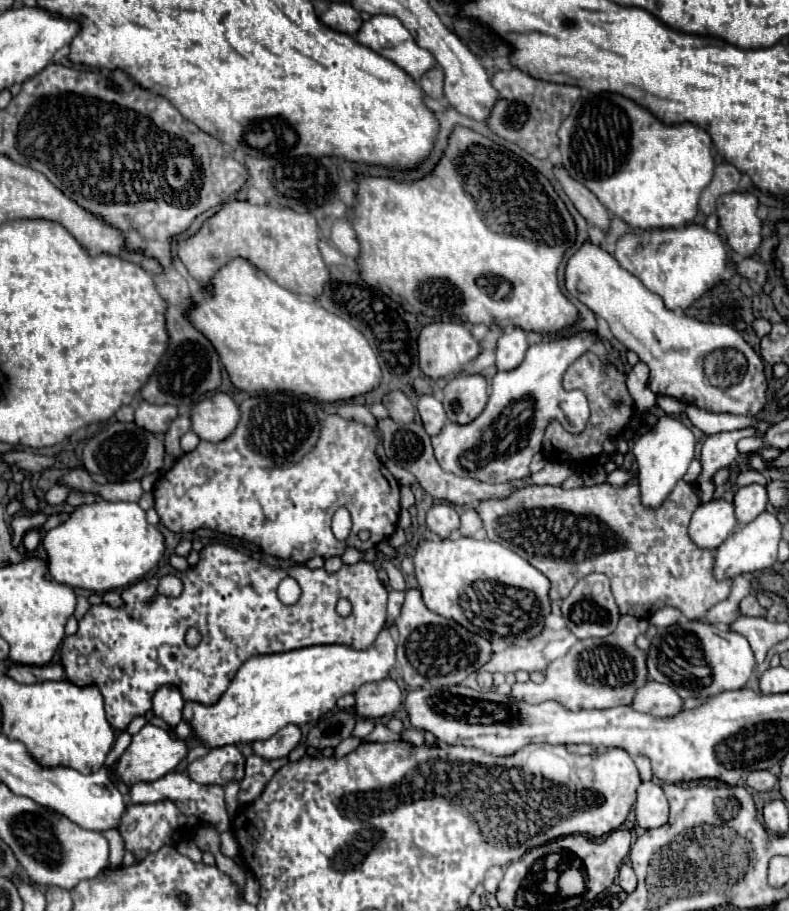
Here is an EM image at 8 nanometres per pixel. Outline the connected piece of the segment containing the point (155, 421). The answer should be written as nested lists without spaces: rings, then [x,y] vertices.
[[[143,401],[135,409],[135,423],[151,433],[165,433],[175,417],[177,417],[177,407],[169,405],[151,405]]]

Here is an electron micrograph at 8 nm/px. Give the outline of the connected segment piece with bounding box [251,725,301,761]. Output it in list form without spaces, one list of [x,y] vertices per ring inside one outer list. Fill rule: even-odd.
[[[287,725],[281,731],[277,731],[277,735],[273,735],[271,739],[265,741],[255,741],[253,753],[263,757],[263,759],[283,759],[287,757],[301,741],[301,729],[297,725]]]

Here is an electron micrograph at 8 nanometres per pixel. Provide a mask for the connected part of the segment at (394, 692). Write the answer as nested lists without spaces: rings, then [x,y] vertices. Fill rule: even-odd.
[[[389,677],[375,681],[375,683],[365,683],[363,687],[357,689],[355,697],[357,697],[355,711],[357,715],[365,719],[377,719],[377,717],[391,715],[399,709],[403,701],[403,693],[399,685]]]

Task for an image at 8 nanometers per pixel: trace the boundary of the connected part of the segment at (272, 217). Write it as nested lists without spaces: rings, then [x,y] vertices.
[[[229,201],[213,215],[201,231],[179,243],[179,259],[187,267],[189,275],[209,289],[213,275],[225,267],[225,263],[241,257],[265,271],[269,279],[297,295],[321,295],[329,281],[329,269],[319,251],[319,225],[309,213],[295,213],[287,207],[251,205],[247,201]]]

